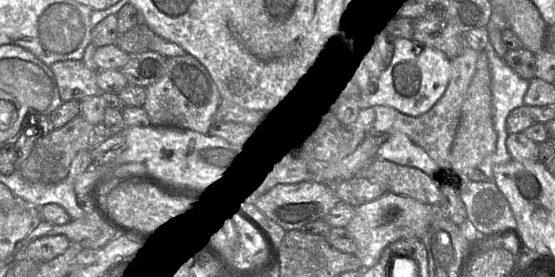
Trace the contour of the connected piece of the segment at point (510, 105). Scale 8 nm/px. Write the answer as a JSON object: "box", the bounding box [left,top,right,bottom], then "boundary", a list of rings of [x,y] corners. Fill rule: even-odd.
{"box":[477,42,529,180],"boundary":[[[489,42],[483,51],[487,55],[491,73],[493,123],[497,141],[495,151],[488,155],[477,168],[488,179],[493,180],[493,167],[512,159],[506,147],[509,134],[506,121],[512,110],[524,105],[523,97],[528,89],[529,81],[515,73],[503,58],[495,53]]]}

